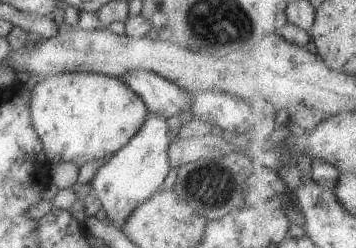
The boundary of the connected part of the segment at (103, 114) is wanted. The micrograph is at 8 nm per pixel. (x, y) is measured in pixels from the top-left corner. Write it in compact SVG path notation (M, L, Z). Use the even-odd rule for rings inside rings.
M59 73L45 77L30 91L32 123L50 164L74 162L79 168L91 161L108 161L145 124L149 109L143 99L117 77L97 73Z

